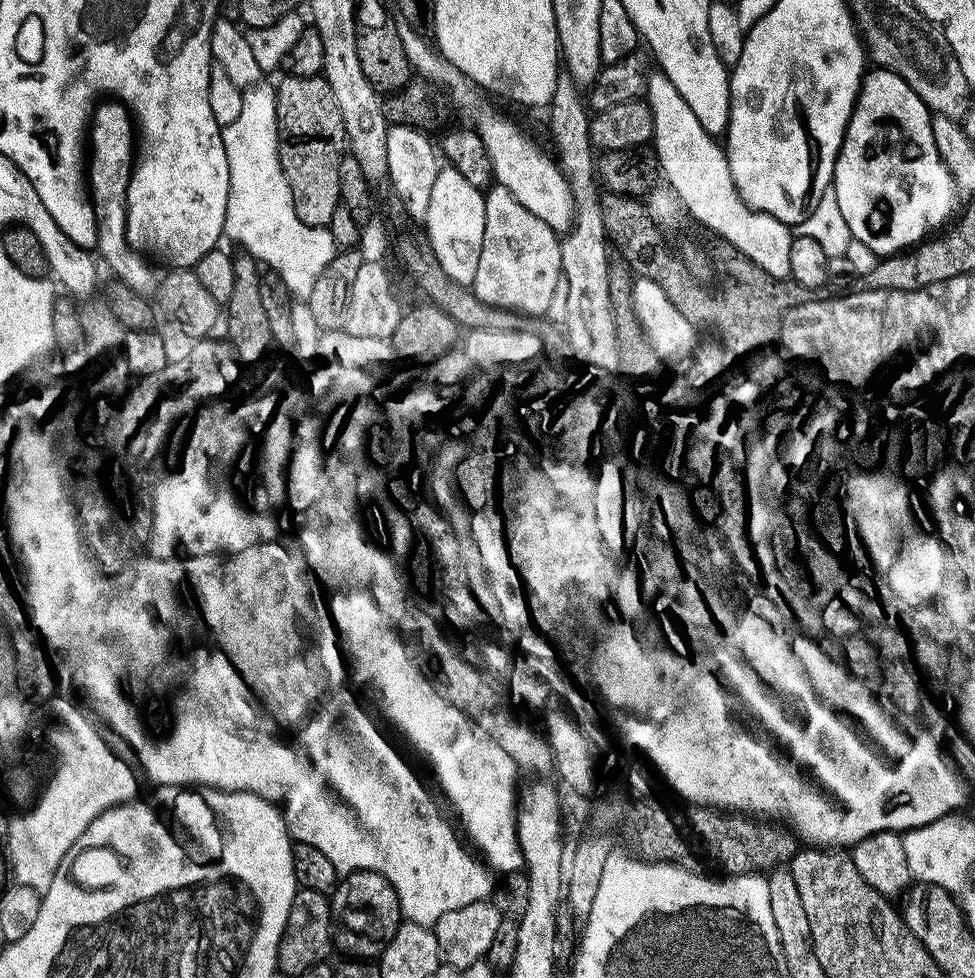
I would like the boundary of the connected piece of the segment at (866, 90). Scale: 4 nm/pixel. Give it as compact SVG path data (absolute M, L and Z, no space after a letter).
M876 66L861 80L856 105L844 130L844 141L834 160L836 169L832 172L830 189L836 196L848 233L851 239L868 246L878 258L911 249L929 234L943 229L944 219L953 215L950 192L954 182L934 146L928 105L897 72Z

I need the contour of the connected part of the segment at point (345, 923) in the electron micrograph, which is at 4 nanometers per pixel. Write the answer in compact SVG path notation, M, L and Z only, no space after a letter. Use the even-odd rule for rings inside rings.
M362 870L349 872L337 883L330 897L332 905L332 942L337 953L348 958L376 958L402 923L400 903L394 886L382 874Z

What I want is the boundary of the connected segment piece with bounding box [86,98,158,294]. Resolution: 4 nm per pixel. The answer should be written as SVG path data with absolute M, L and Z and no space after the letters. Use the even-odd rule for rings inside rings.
M115 98L105 99L103 102L97 103L96 107L92 110L92 118L86 129L86 191L92 201L92 213L94 214L94 218L96 219L96 243L94 245L95 251L98 253L100 251L99 259L102 261L104 259L104 264L109 268L113 273L111 274L115 279L122 281L126 286L130 286L130 290L134 290L135 292L143 292L145 294L151 293L153 289L157 287L158 284L158 276L157 273L152 273L152 268L147 264L149 261L145 259L141 253L137 252L135 248L132 247L131 244L128 243L128 235L126 234L126 226L128 225L128 209L126 207L126 193L128 191L128 183L130 182L130 178L132 177L132 166L134 163L134 117L131 112L128 111L127 108L124 107L123 104L120 103L119 100Z

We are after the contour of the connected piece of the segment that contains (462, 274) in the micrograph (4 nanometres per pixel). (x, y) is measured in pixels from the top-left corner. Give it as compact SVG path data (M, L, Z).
M441 167L434 178L429 209L422 221L422 228L428 235L428 242L433 247L439 265L454 282L467 285L471 285L474 274L478 272L478 254L486 244L485 193L480 190L456 168Z

